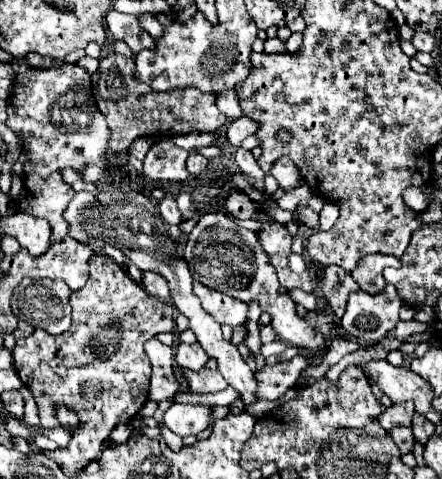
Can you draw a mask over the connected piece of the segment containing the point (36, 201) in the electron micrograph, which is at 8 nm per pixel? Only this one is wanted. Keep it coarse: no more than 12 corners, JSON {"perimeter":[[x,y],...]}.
{"perimeter":[[25,174],[21,212],[45,218],[51,240],[69,234],[63,218],[75,190],[61,174]]}

